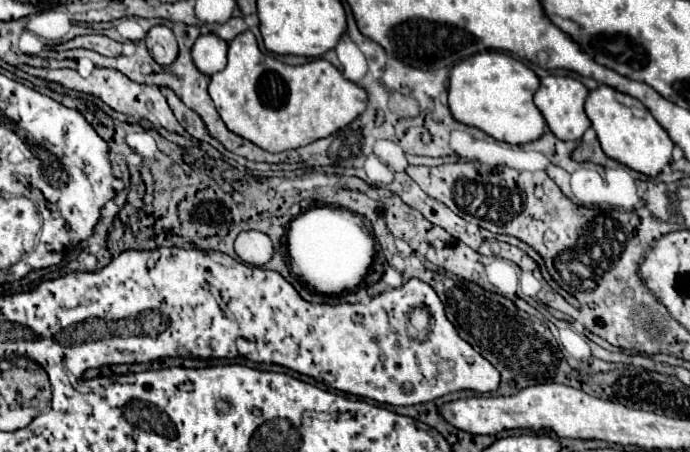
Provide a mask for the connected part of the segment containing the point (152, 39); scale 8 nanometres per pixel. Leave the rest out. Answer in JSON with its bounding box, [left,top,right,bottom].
[147,25,177,65]

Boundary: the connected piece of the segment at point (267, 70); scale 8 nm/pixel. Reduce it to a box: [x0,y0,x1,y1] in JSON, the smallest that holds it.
[209,31,367,153]

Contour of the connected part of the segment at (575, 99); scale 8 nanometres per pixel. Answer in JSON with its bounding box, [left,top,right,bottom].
[535,75,591,141]

